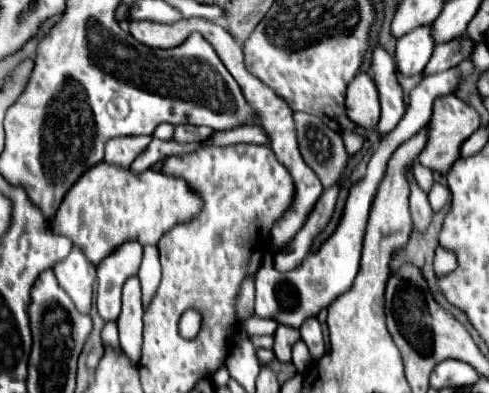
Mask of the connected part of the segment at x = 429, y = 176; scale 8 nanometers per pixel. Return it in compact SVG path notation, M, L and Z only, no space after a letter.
M415 165L415 179L417 179L417 183L421 185L421 189L423 191L431 191L431 187L433 187L433 171L429 169L429 167L421 167L421 165Z

